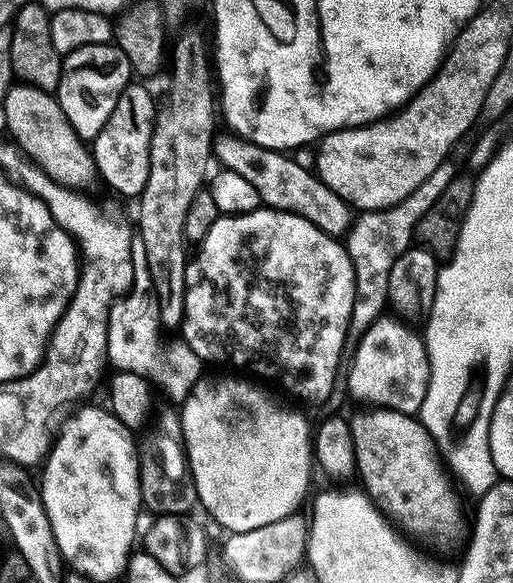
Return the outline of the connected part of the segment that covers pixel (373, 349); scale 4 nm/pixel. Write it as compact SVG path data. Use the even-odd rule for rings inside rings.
M381 318L373 322L363 336L359 337L356 353L352 356L352 369L348 372L348 388L356 400L365 400L365 405L375 406L390 412L419 413L428 389L428 350L423 339L411 332L407 323L399 319Z

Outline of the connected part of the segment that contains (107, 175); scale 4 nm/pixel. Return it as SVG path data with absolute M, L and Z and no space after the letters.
M129 82L124 87L122 94L118 94L118 102L114 102L114 110L110 110L110 118L106 118L102 130L90 144L99 179L104 179L118 195L132 198L139 197L150 174L150 146L158 107L144 84L147 83Z

